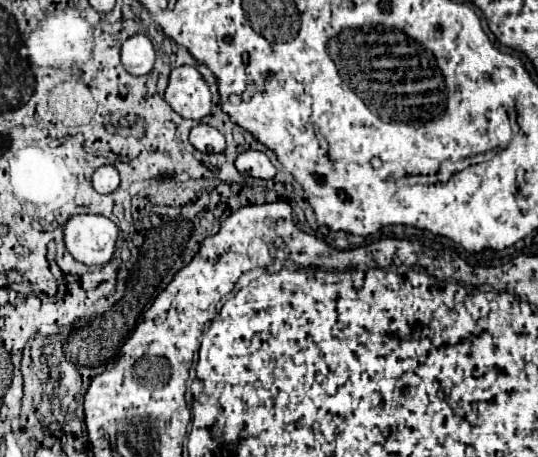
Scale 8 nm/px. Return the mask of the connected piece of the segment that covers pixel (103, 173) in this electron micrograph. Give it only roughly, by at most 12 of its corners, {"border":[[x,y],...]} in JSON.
{"border":[[103,165],[93,173],[99,193],[113,193],[119,187],[119,171]]}

